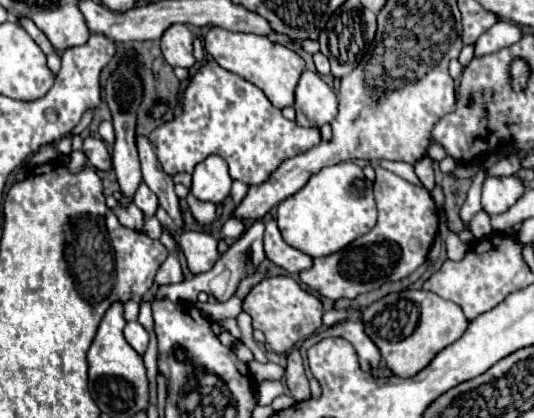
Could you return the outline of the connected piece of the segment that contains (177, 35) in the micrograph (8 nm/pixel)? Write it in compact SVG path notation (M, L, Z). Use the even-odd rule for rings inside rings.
M176 23L170 25L162 39L160 39L160 47L162 47L162 55L166 59L166 63L170 63L172 67L192 67L196 63L194 55L192 55L192 33L186 25Z

